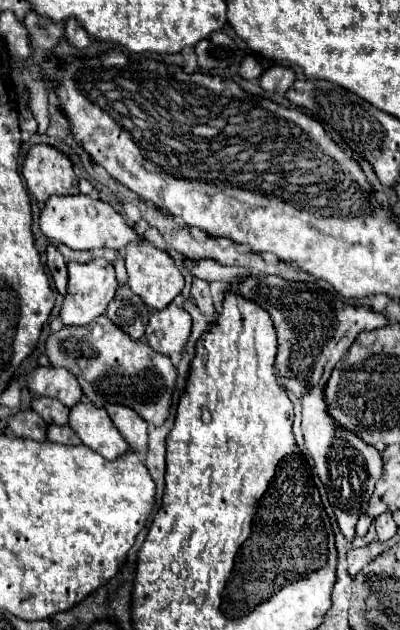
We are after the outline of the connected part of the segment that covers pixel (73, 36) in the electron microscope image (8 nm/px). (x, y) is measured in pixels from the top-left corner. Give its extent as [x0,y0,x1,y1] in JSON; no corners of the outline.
[66,18,90,50]

